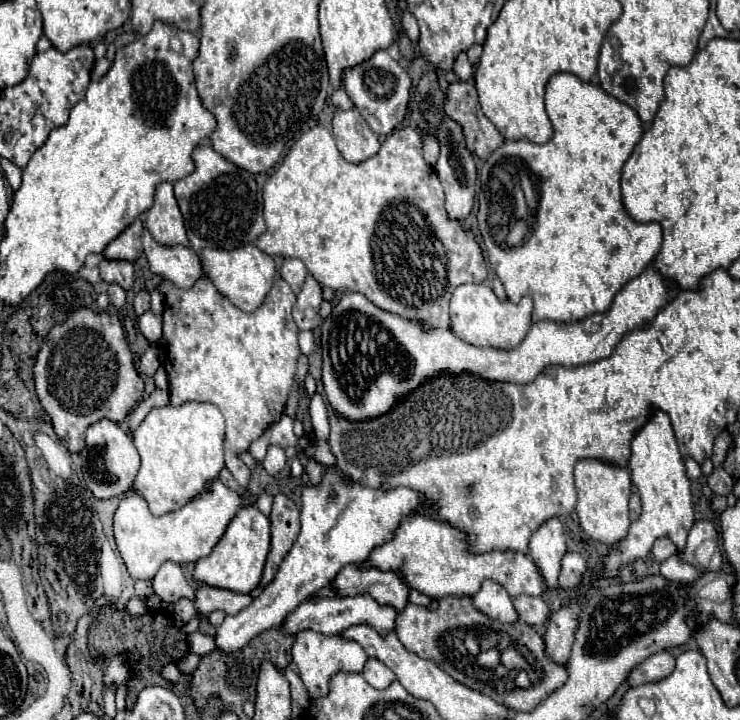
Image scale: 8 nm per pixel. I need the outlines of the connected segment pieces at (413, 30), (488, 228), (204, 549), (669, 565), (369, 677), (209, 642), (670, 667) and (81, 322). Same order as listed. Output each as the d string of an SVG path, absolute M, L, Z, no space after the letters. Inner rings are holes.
M408 9L402 12L401 25L405 34L411 41L418 41L420 36L419 26L416 19Z
M556 73L546 85L546 113L554 127L554 137L548 143L536 145L530 141L504 141L486 159L480 171L480 191L476 195L480 201L478 227L484 241L484 253L488 255L494 273L502 279L508 299L518 303L518 299L530 295L534 299L534 321L550 319L572 323L610 309L614 295L628 281L638 277L660 253L662 227L656 221L634 221L622 203L622 167L644 135L642 121L630 105L608 95L600 83L582 81L572 73ZM522 175L538 175L540 179L536 227L522 245L510 247L506 243L506 235L516 223L516 191Z
M212 481L210 489L182 509L166 513L166 515L152 515L148 503L138 493L128 493L120 499L120 505L114 513L114 539L124 559L128 573L132 579L152 579L162 563L196 563L198 559L206 557L218 539L224 535L228 523L236 515L238 507L242 507L242 495L230 491L220 481Z
M676 555L660 563L660 575L668 581L696 581L702 573L696 571L690 563L682 563Z
M368 659L366 661L366 665L364 665L364 679L372 685L372 687L376 687L376 689L386 689L394 679L396 679L396 675L392 673L392 669L388 669L382 661L378 661L378 659Z
M194 631L188 635L188 645L196 655L208 655L214 651L214 639L208 635L202 635L200 631Z
M668 651L650 655L646 661L636 665L628 675L628 685L636 687L642 683L654 683L668 677L674 671L674 657Z
M80 309L68 317L66 323L52 327L38 353L38 363L34 365L34 383L38 399L52 419L52 427L66 445L70 453L80 453L84 447L84 431L102 417L122 423L134 405L142 401L144 381L134 367L130 347L124 337L122 323L116 313L94 313L90 309Z

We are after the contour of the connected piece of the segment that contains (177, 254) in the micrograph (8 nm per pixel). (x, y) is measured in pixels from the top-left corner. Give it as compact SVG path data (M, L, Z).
M148 229L142 233L142 243L152 273L160 275L162 279L172 281L182 289L190 289L204 275L200 255L194 249L184 245L164 247L152 239Z

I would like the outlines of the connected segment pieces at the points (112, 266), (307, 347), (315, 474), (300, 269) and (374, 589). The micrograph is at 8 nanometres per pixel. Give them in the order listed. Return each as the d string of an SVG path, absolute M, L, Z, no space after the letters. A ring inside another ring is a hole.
M102 259L100 277L106 283L116 283L122 289L128 291L134 285L134 265L130 261L108 261L108 259Z
M300 331L300 349L304 355L310 355L314 351L314 333L312 331Z
M308 459L308 463L306 463L306 473L308 473L308 477L310 477L310 483L312 485L320 485L320 479L322 479L322 473L324 473L324 467L316 461L316 459Z
M286 259L282 263L280 275L290 283L292 291L298 293L302 289L302 285L304 285L304 279L306 279L308 271L306 271L306 265L300 259Z
M346 565L334 579L334 587L338 587L338 595L358 595L370 593L378 603L390 603L402 611L408 603L408 587L402 587L402 579L398 575L382 575L382 571L358 571L358 565Z

